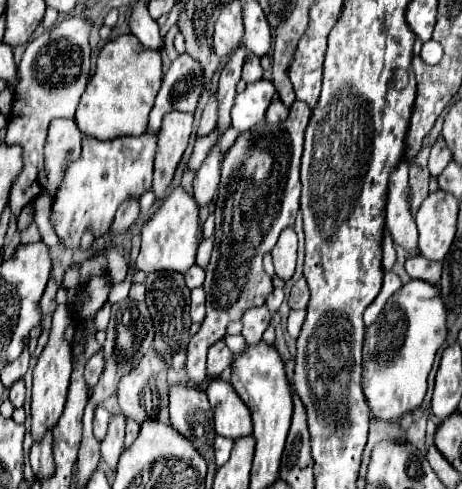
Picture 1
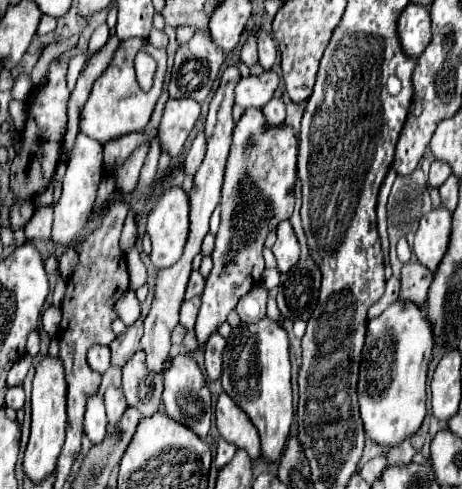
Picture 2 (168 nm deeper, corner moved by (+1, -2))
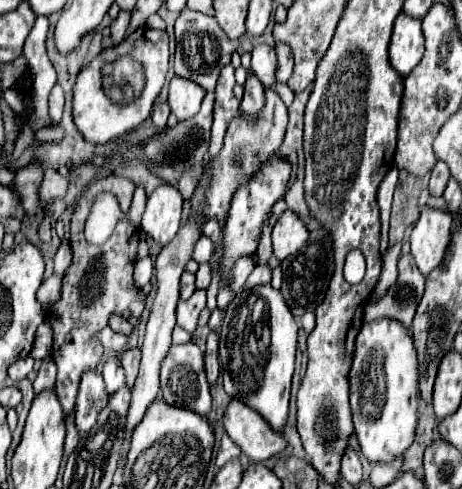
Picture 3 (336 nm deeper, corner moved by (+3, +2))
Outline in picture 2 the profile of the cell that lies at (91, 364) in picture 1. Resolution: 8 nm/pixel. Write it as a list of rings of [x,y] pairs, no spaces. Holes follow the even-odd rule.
[[[92,347],[88,351],[88,365],[94,371],[104,373],[110,367],[110,349],[108,347]]]

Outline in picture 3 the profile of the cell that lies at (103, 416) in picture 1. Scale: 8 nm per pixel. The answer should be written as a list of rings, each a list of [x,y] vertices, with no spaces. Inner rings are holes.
[[[96,369],[84,371],[74,407],[76,427],[80,435],[86,435],[96,425],[96,417],[106,405],[108,405],[108,391],[104,387],[102,373]]]

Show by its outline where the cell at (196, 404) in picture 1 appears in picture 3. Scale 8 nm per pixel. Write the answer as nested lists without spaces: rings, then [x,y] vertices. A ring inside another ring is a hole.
[[[184,343],[184,345],[170,347],[170,351],[162,363],[160,381],[162,381],[164,401],[168,405],[188,407],[200,415],[206,415],[210,411],[212,397],[210,397],[210,387],[208,387],[206,375],[204,375],[204,355],[196,343]]]

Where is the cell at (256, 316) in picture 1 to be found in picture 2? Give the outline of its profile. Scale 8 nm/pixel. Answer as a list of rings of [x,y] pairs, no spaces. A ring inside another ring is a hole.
[[[264,285],[252,287],[252,291],[246,293],[236,305],[240,321],[258,323],[258,319],[264,319],[266,317],[266,299],[268,299],[268,291],[264,289]]]

